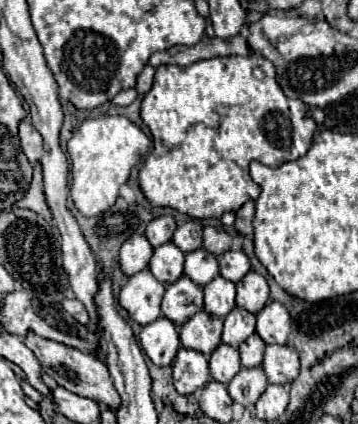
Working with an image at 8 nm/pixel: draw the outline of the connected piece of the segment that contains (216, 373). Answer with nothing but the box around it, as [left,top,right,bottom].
[209,343,241,385]

